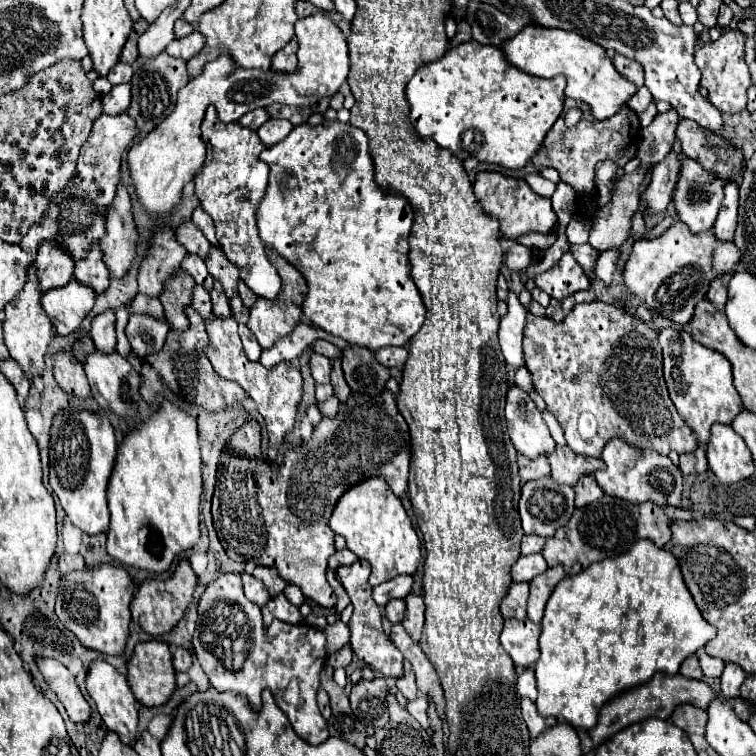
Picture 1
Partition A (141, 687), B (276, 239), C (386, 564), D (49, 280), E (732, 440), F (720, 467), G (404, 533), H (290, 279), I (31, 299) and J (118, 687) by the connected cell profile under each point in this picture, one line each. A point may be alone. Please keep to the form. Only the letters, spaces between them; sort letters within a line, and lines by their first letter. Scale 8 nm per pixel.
A
B
C G
D
E F
H
I
J

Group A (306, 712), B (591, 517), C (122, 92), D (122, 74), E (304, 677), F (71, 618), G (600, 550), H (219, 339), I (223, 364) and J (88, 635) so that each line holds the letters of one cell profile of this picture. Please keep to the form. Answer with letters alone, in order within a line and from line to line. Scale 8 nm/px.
A E
B G
C
D
F J
H I

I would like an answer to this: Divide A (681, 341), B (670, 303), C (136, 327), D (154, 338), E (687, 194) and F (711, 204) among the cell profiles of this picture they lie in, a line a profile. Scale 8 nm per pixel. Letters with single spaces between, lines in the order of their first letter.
A
B
C D
E F

